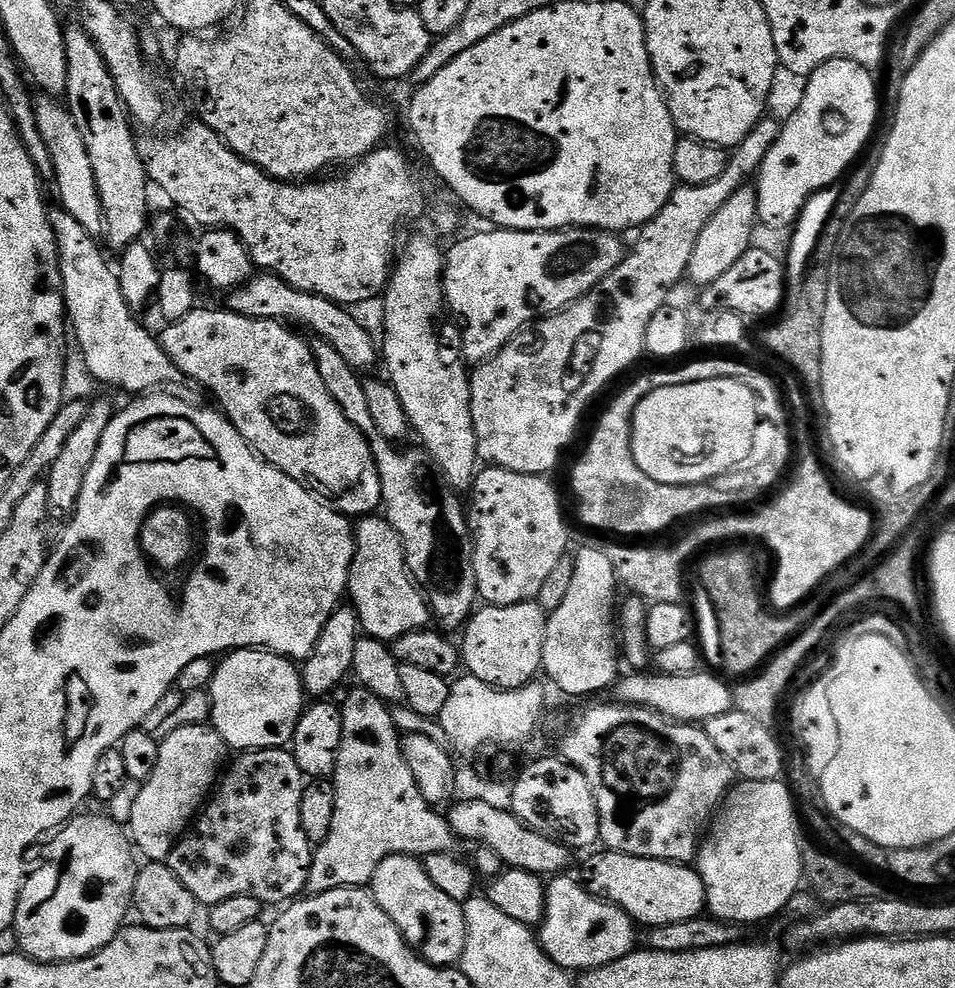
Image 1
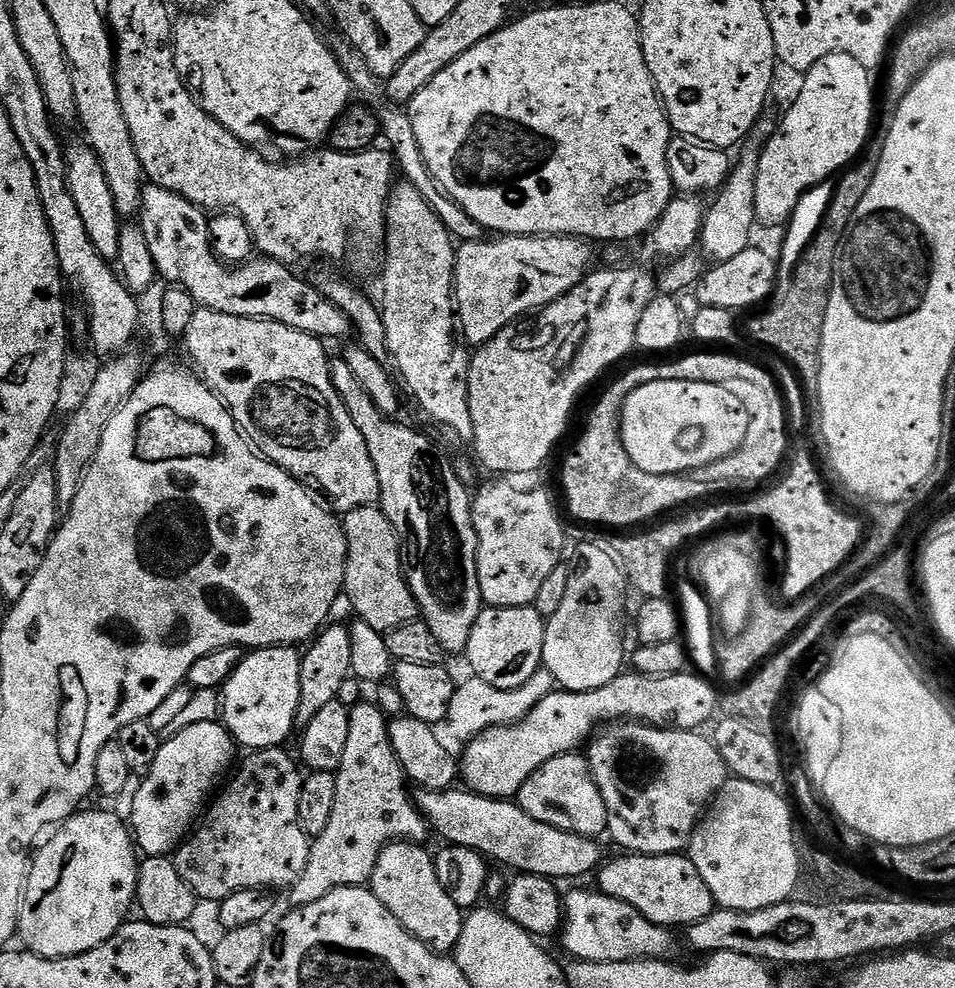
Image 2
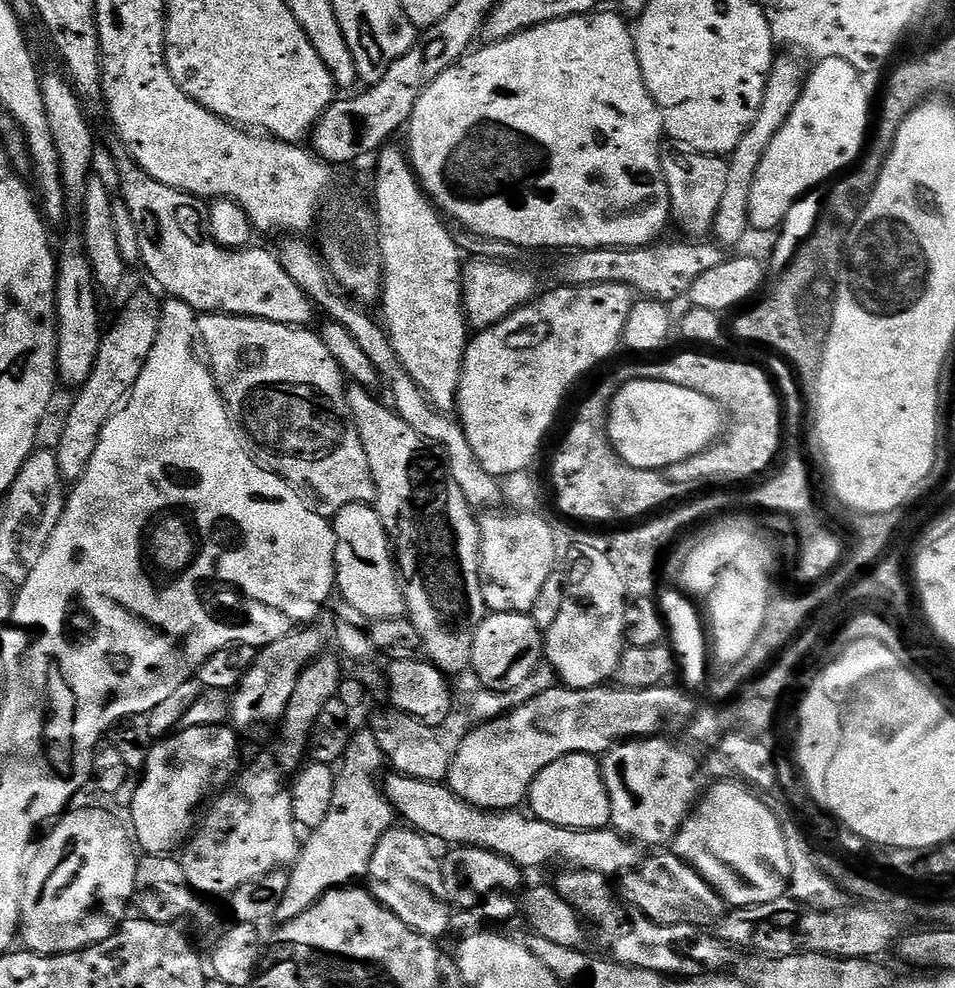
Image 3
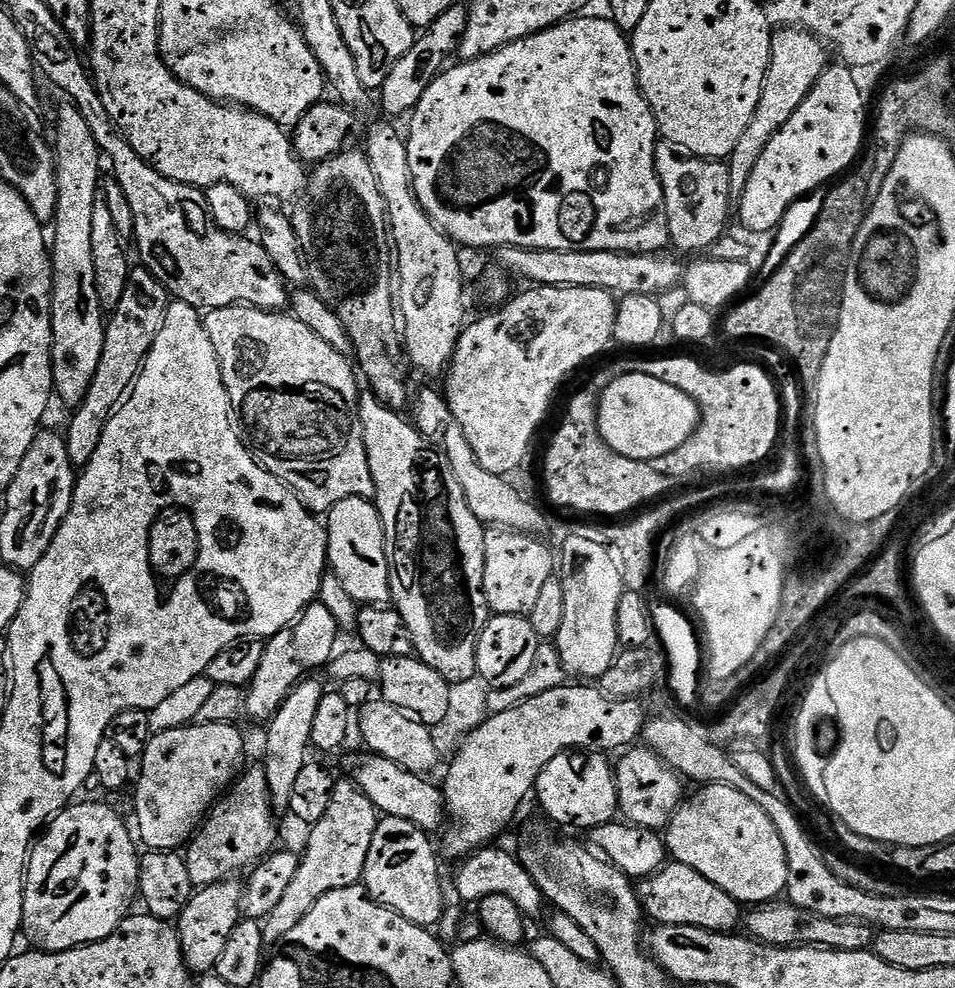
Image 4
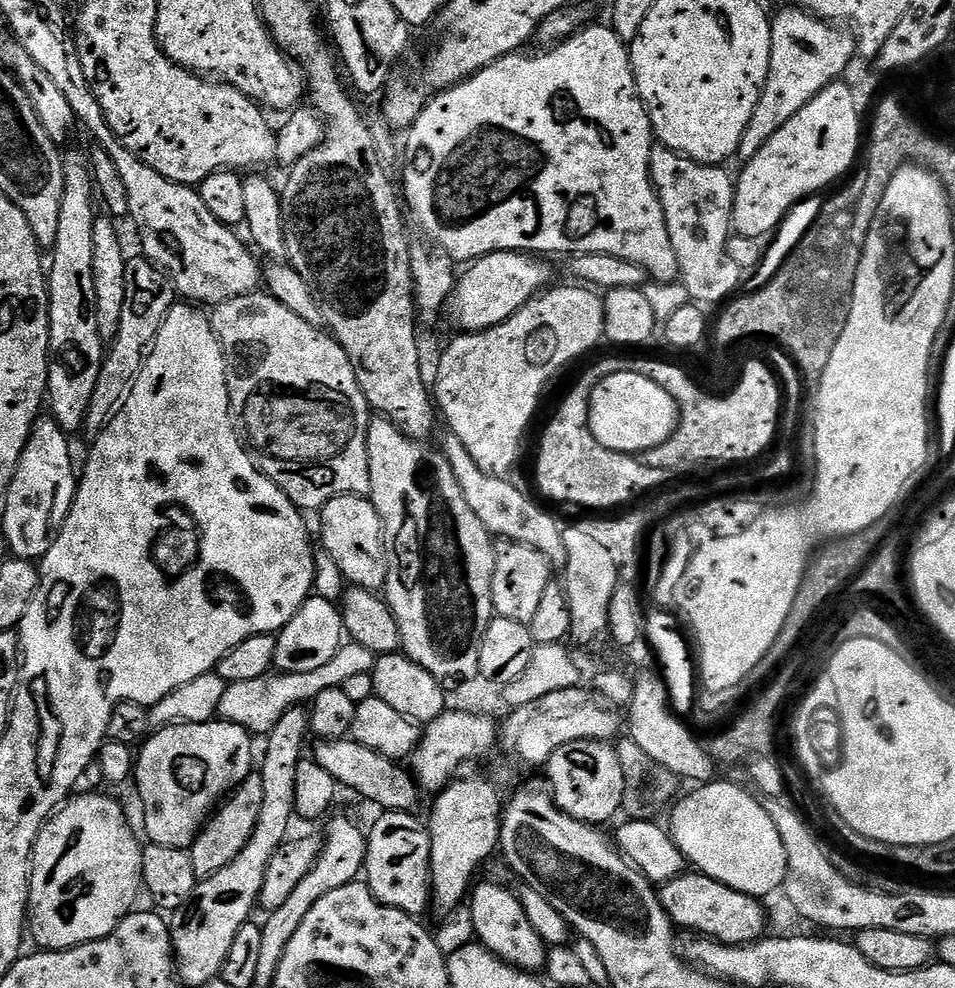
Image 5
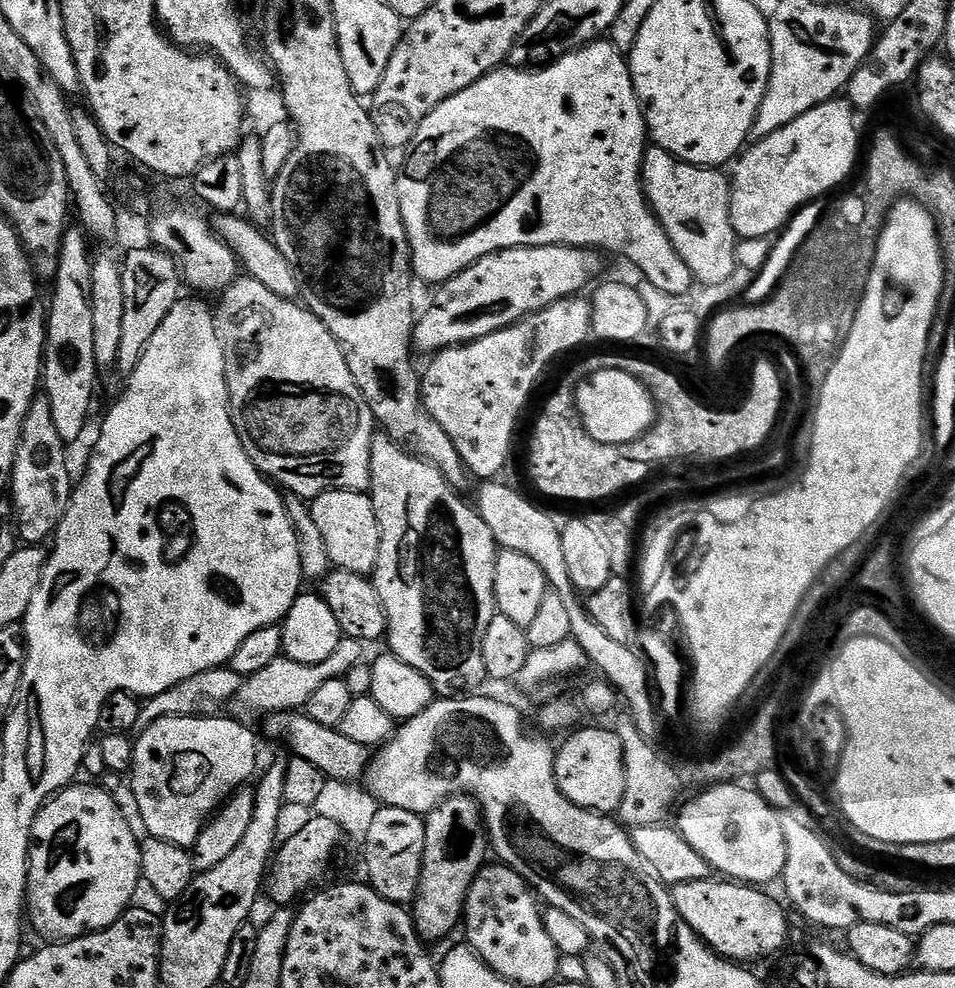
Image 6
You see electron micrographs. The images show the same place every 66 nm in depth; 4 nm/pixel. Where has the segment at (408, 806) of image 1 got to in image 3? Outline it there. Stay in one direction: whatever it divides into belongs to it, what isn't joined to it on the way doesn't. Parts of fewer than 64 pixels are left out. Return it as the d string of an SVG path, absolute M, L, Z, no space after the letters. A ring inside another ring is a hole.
M370 730L353 731L352 741L348 743L336 772L330 810L322 826L307 833L288 872L286 894L282 894L282 902L275 914L277 921L298 918L298 914L314 906L332 889L343 888L367 877L370 858L374 858L374 850L382 834L390 831L398 820L380 781L385 771L383 768L386 768L386 761L375 734Z

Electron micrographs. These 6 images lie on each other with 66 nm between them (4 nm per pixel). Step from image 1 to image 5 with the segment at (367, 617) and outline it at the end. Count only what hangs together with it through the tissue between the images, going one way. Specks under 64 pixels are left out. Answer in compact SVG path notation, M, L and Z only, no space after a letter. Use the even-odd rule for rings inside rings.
M336 496L319 509L318 516L323 551L334 558L345 581L354 588L383 589L386 571L384 530L371 499L362 496Z

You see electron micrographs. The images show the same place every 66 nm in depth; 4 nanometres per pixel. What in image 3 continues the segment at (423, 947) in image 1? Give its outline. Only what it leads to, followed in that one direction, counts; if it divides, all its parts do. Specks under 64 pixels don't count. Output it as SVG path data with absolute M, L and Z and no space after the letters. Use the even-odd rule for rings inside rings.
M394 826L382 834L374 850L374 858L370 858L366 884L376 901L385 904L394 915L402 918L406 926L423 936L441 938L452 924L454 908L448 903L440 860L432 853L431 846L425 837L411 827Z

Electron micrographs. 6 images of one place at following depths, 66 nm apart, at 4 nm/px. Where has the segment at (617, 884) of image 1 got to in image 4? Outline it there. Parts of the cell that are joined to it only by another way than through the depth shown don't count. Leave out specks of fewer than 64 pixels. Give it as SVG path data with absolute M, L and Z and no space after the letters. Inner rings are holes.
M665 863L653 876L646 876L639 881L638 895L645 917L656 924L685 924L711 932L731 933L735 929L732 927L739 925L742 920L740 901L726 894L726 890L714 886L710 878L698 874L698 870L685 864Z

